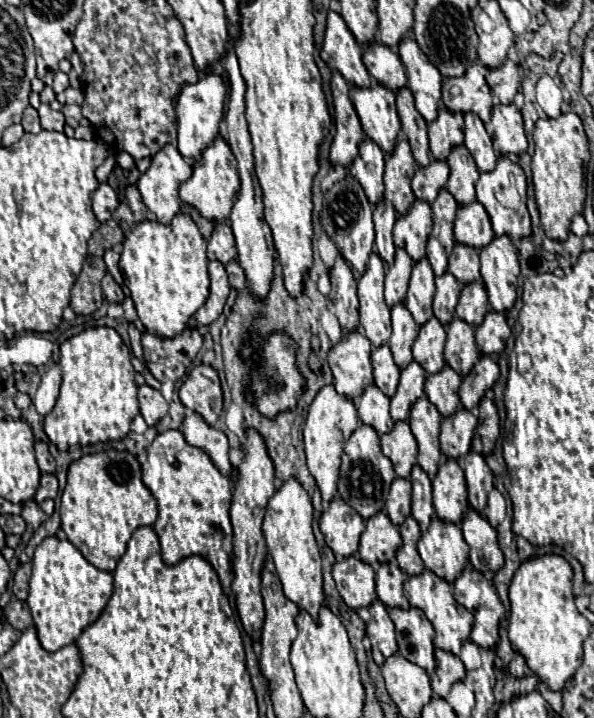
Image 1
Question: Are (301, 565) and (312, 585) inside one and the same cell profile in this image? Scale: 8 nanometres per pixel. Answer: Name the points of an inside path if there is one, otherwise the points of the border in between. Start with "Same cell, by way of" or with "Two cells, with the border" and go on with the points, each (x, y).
Same cell, by way of (307, 571)

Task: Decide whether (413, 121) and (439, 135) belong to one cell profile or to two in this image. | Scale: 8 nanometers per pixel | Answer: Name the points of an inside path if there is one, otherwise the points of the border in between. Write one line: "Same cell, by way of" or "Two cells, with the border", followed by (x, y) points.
Two cells, with the border (427, 124), (429, 148), (433, 160)

